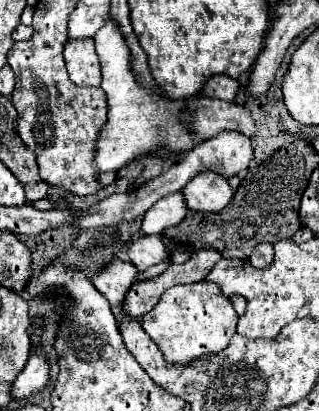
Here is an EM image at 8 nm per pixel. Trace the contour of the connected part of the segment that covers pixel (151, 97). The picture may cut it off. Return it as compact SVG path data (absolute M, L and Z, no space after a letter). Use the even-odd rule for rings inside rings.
M112 20L106 22L94 36L96 54L102 68L100 88L106 92L108 100L108 122L96 142L96 164L100 172L120 170L138 156L148 154L150 150L168 148L170 156L176 158L182 152L194 148L194 136L190 130L180 126L180 114L186 108L184 102L170 102L164 96L156 96L152 90L140 86L130 72L130 52L124 44L124 38L114 26Z

